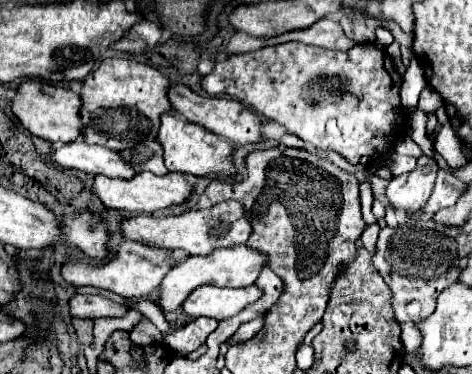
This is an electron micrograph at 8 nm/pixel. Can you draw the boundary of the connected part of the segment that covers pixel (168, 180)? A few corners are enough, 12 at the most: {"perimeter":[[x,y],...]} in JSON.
{"perimeter":[[141,172],[133,180],[95,176],[107,208],[133,214],[185,204],[183,174]]}

